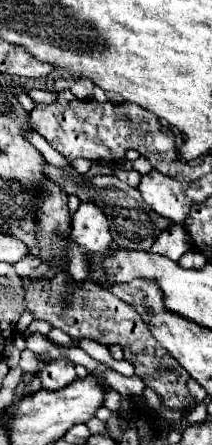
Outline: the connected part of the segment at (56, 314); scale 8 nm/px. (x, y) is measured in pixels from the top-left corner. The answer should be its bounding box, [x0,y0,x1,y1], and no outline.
[22,272,196,412]

